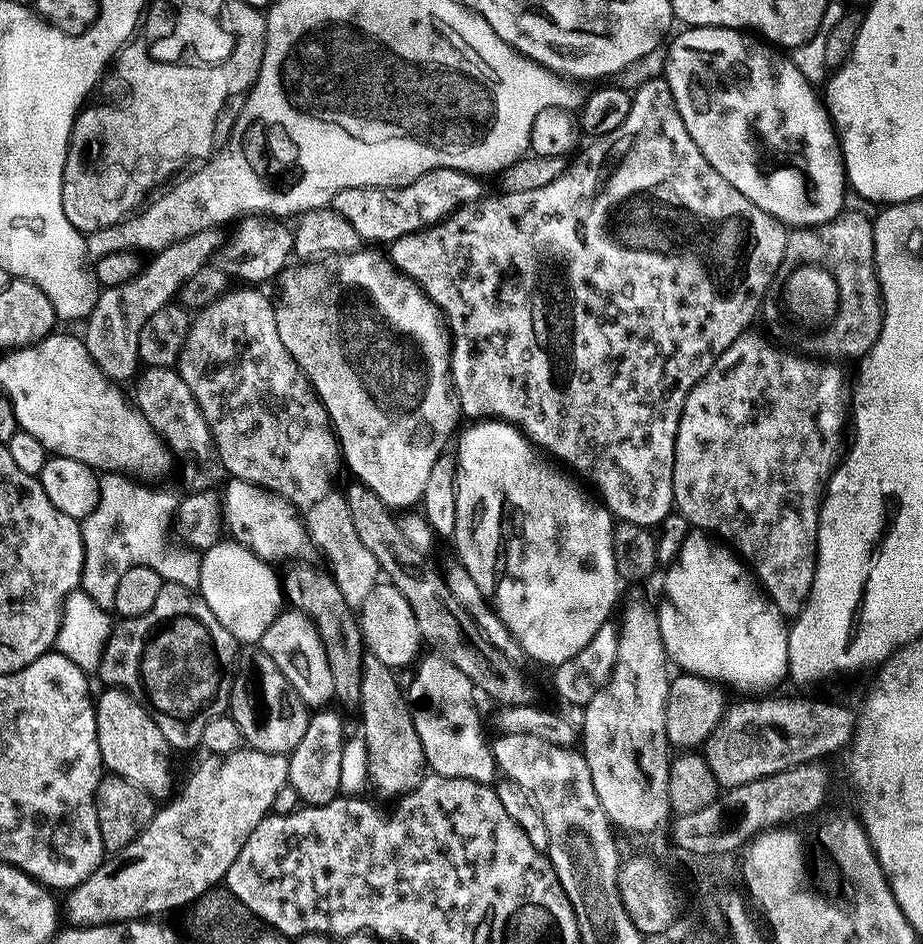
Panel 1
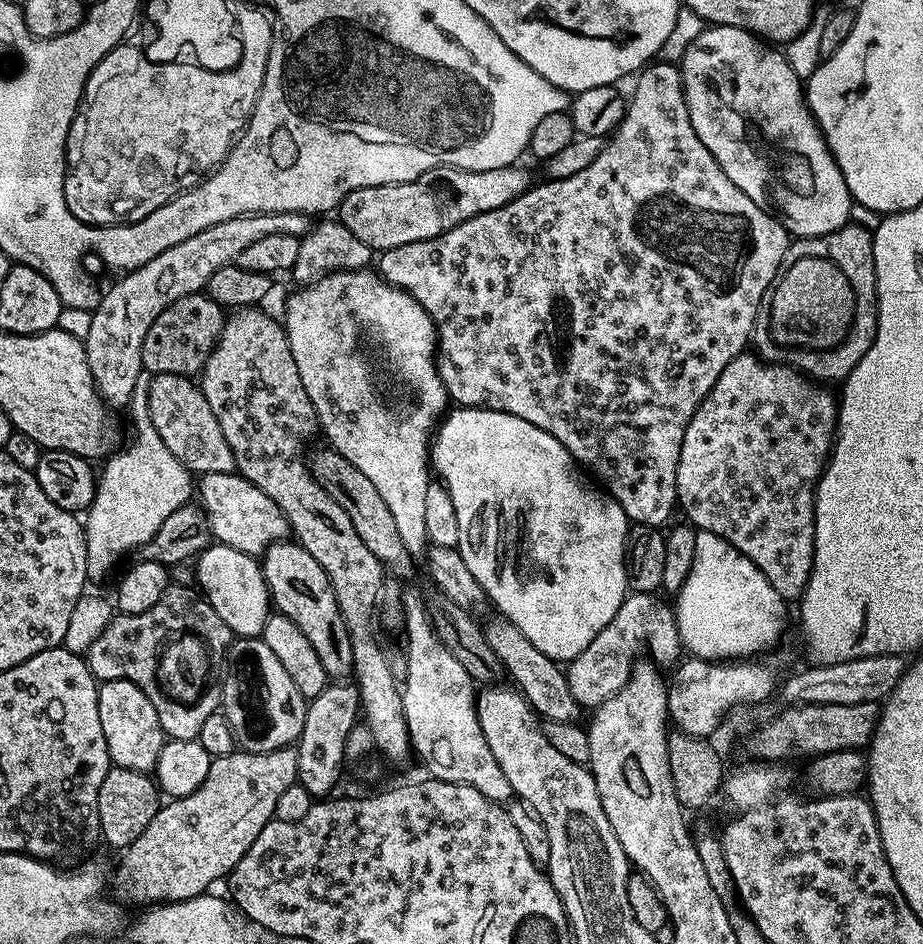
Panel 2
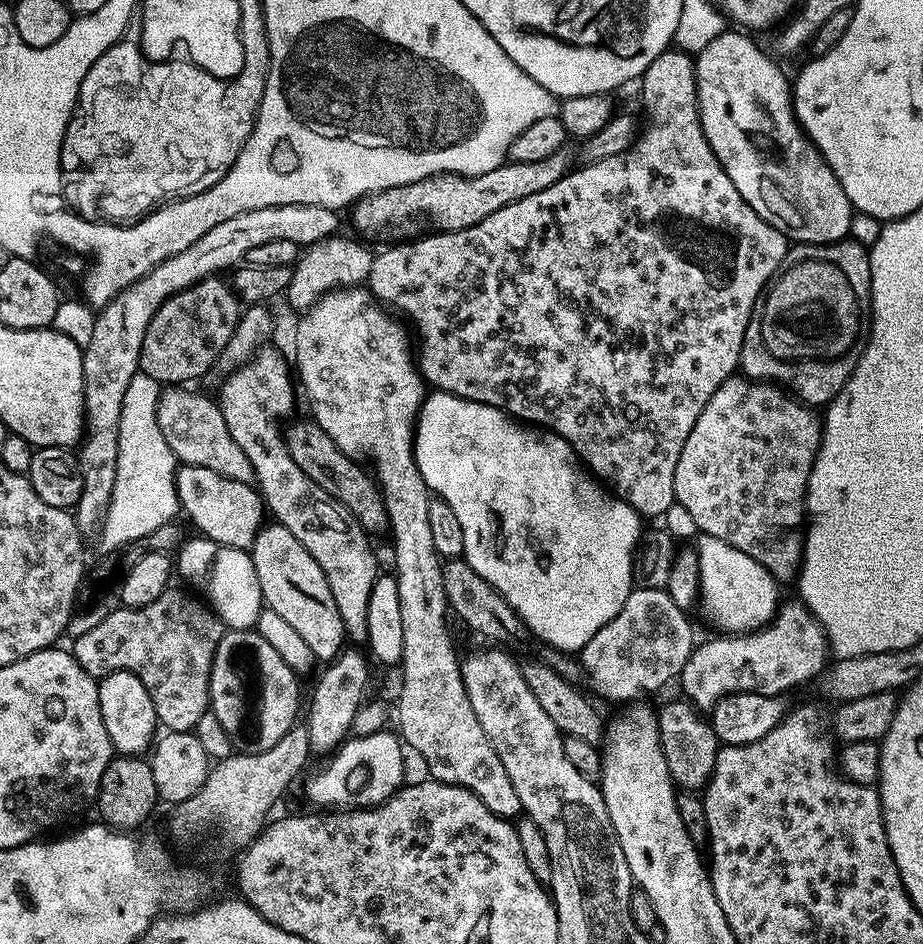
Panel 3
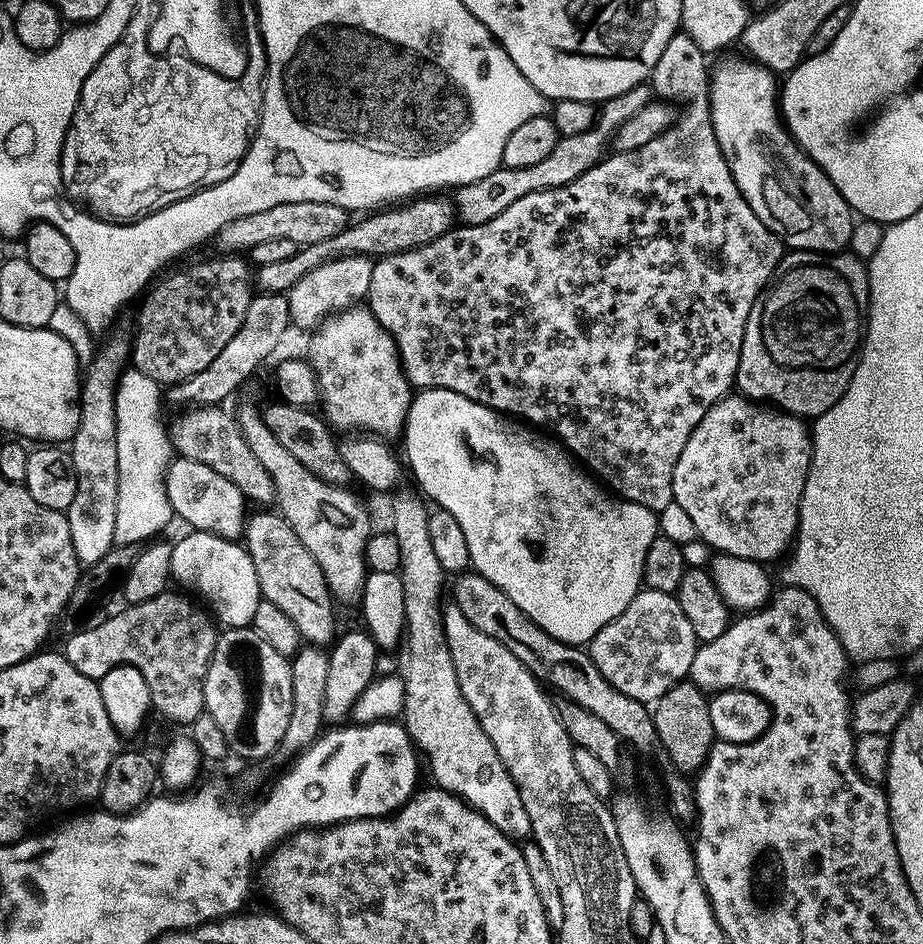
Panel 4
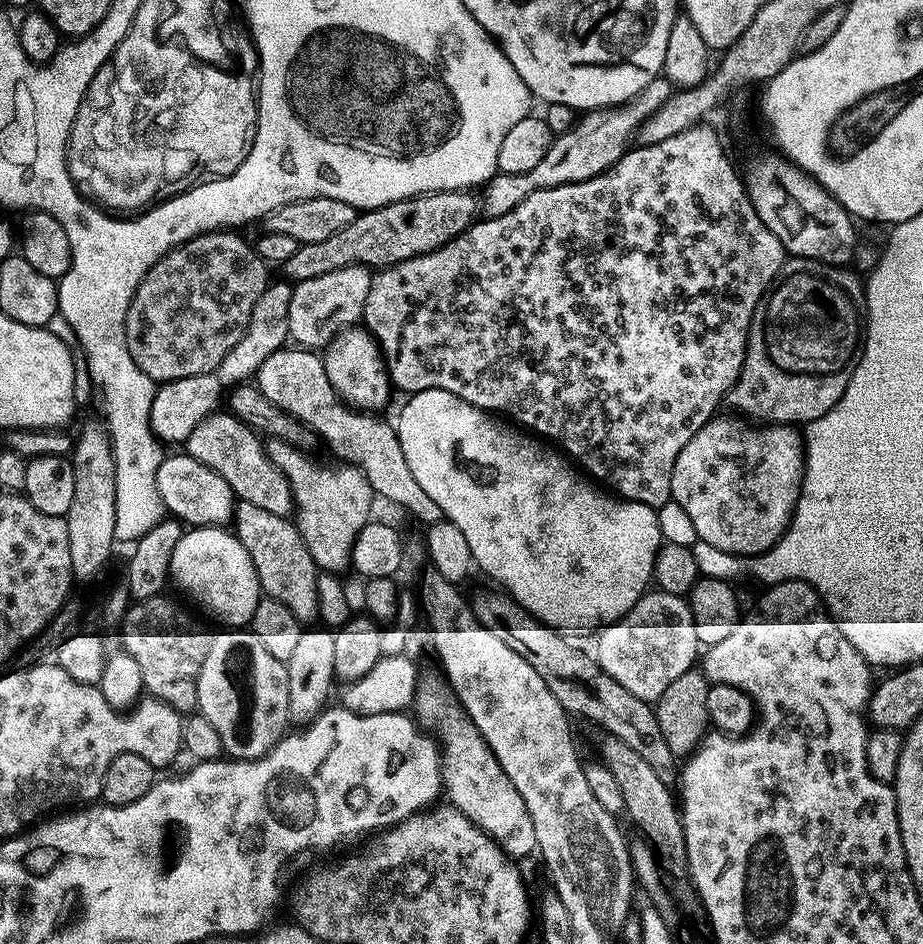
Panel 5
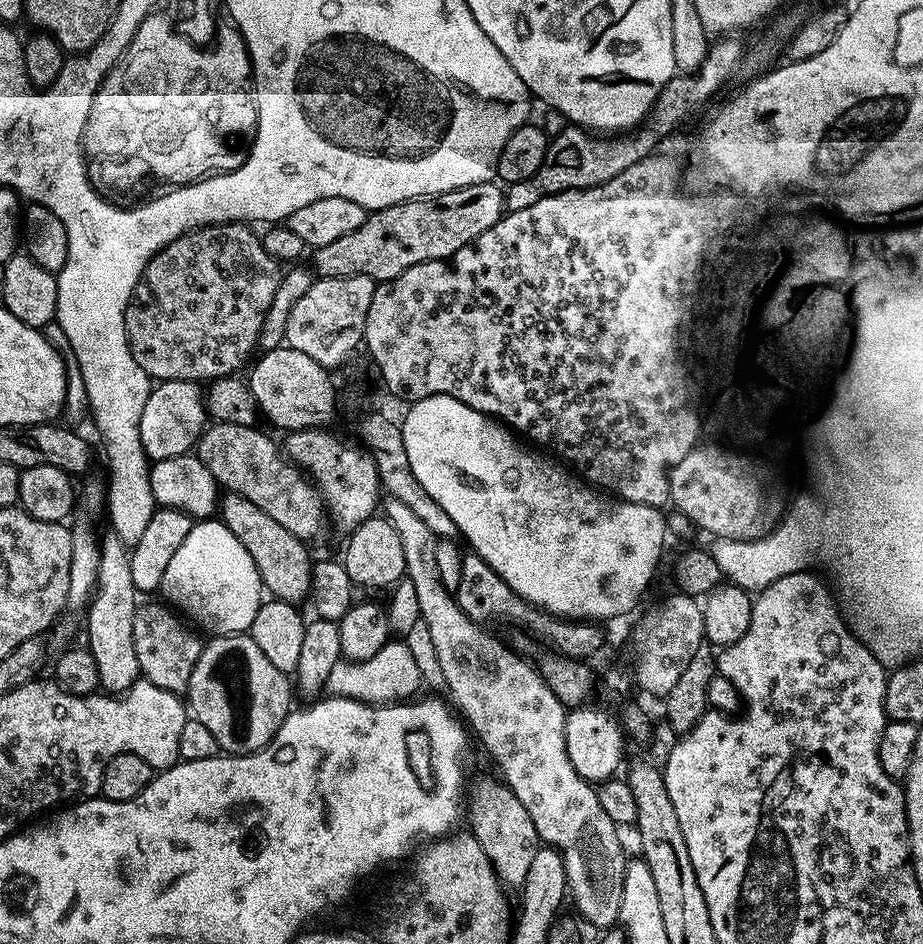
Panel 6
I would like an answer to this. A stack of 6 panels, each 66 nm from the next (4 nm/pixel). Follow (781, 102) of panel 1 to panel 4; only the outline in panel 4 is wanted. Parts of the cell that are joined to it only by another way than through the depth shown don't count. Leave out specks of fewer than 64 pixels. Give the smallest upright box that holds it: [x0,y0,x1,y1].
[708,56,854,254]

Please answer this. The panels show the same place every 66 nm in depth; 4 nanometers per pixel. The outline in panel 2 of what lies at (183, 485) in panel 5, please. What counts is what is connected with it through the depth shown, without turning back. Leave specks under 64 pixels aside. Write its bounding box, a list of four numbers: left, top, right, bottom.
[198,472,289,557]

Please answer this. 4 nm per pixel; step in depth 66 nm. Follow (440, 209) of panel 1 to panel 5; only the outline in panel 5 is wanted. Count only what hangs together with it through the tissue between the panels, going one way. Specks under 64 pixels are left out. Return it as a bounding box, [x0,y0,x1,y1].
[482,78,674,217]

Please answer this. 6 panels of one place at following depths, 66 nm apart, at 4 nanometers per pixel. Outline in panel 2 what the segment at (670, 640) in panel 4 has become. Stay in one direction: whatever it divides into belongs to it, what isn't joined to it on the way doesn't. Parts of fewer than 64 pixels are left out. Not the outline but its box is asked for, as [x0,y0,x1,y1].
[567,593,681,709]

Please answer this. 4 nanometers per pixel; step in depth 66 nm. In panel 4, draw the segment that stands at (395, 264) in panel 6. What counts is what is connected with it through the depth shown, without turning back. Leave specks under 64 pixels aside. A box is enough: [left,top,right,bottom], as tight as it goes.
[254,194,454,294]

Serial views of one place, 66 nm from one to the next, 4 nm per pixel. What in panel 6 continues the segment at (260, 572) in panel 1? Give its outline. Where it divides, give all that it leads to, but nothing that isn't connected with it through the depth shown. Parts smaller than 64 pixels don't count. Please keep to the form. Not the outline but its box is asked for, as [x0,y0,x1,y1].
[159,518,262,634]

